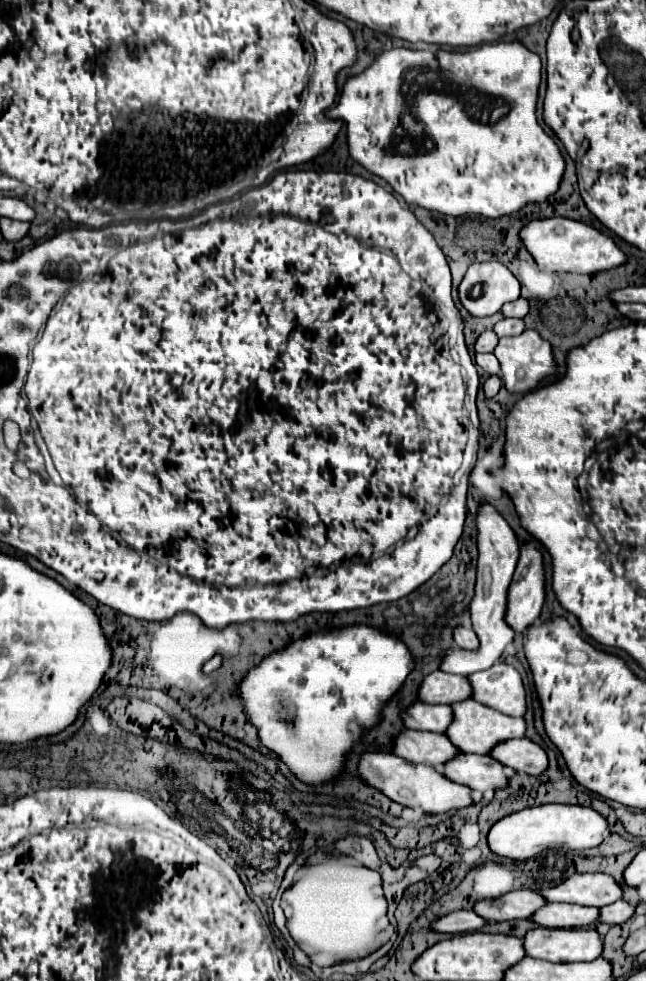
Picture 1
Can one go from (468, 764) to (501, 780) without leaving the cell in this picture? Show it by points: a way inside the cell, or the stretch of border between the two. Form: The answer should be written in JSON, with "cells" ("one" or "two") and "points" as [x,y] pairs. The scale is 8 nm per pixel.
{"cells":"one","points":[[484,772]]}

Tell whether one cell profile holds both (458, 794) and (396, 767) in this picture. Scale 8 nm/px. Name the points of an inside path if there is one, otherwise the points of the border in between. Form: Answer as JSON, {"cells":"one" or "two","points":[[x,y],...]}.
{"cells":"one","points":[[426,780]]}

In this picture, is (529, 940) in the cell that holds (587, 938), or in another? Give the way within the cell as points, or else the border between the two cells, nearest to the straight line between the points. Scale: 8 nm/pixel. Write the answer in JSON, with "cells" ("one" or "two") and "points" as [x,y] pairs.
{"cells":"one","points":[[558,942]]}

